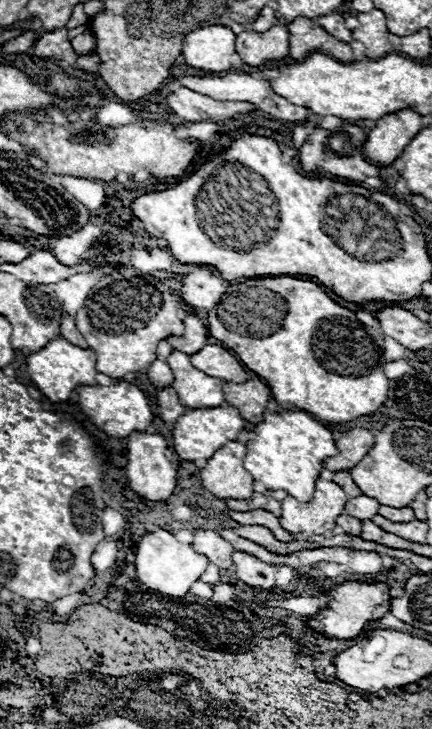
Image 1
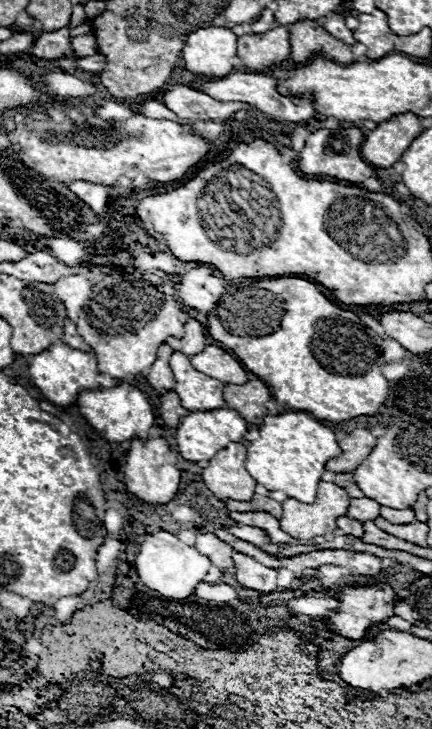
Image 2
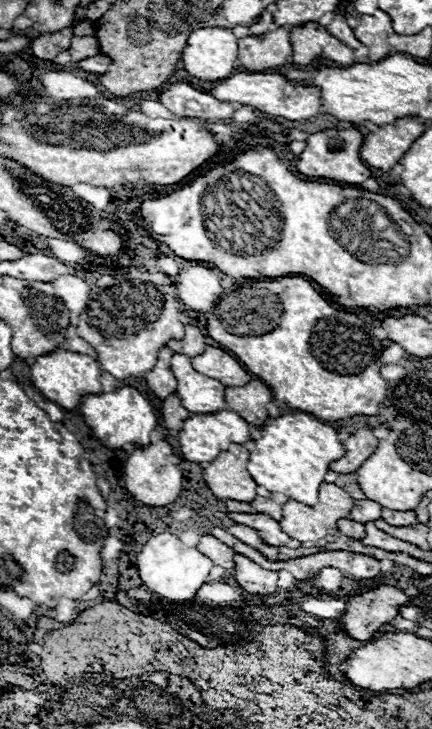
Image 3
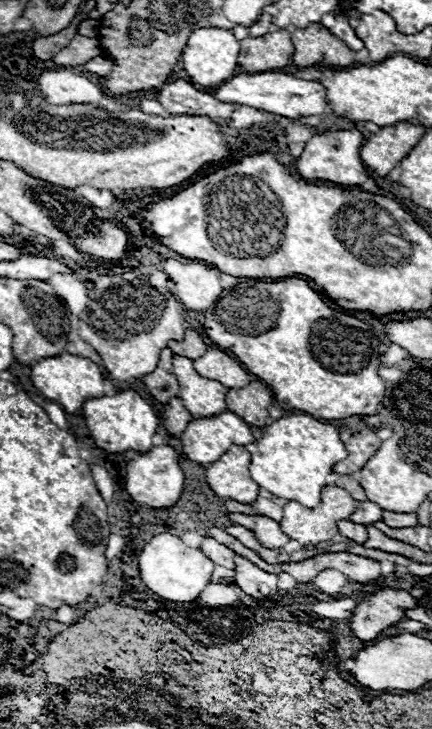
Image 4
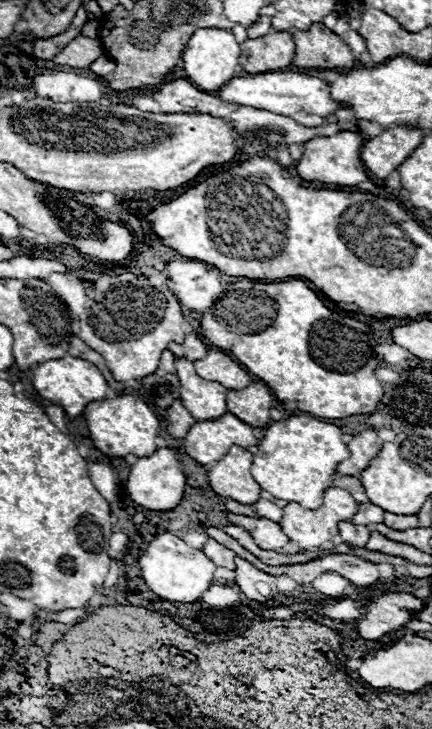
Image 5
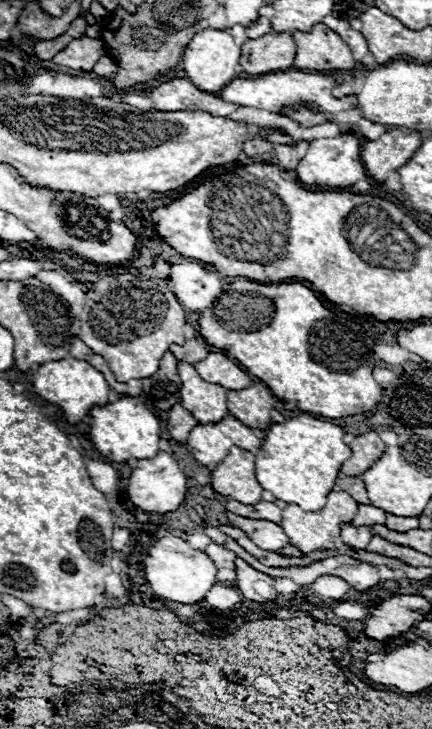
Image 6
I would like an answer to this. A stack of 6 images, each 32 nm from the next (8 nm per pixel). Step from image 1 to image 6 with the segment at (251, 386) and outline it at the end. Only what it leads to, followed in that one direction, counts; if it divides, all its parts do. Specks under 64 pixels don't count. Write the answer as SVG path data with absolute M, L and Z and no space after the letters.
M262 382L252 384L244 390L228 390L228 410L240 422L250 428L266 430L270 420L270 410L276 408L276 396Z

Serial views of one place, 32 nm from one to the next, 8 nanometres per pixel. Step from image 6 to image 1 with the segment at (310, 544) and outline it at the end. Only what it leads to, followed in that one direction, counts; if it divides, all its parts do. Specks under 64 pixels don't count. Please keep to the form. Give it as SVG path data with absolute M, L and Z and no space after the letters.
M320 476L310 502L298 502L292 496L282 500L280 524L292 534L324 534L336 526L336 516L344 514L346 500L348 496L338 484Z

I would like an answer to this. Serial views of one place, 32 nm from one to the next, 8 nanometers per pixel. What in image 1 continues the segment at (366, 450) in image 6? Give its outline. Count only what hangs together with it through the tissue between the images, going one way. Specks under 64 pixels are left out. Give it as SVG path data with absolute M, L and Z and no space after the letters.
M352 428L344 432L342 438L336 440L336 448L340 450L340 456L330 456L328 460L324 460L324 468L330 472L350 470L368 454L372 444L374 444L374 436L366 428Z

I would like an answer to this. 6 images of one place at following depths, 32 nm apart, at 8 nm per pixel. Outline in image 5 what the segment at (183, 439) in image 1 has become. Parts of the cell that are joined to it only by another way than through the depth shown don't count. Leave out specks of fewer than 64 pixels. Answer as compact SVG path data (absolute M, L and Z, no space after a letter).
M226 412L224 416L210 422L196 420L182 442L184 452L198 464L206 466L218 462L230 450L232 444L250 448L258 444L258 438L252 434L252 426Z

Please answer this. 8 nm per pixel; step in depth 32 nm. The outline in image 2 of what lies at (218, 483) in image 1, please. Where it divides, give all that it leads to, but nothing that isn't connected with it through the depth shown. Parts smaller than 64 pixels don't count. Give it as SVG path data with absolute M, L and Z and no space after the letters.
M228 444L228 448L220 450L208 466L202 470L202 480L216 498L232 498L232 500L252 500L254 496L254 478L244 468L246 446L244 444Z

